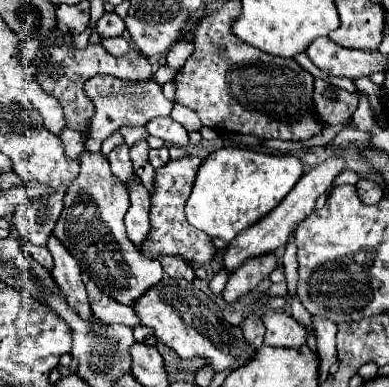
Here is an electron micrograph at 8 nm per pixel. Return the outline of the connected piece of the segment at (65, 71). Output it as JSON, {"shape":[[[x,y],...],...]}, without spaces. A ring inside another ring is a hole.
{"shape":[[[58,27],[58,31],[54,31],[54,35],[50,35],[50,39],[46,43],[42,43],[42,47],[40,47],[40,51],[34,59],[24,57],[24,65],[26,65],[26,71],[32,77],[38,75],[40,87],[48,95],[56,97],[58,103],[64,107],[66,127],[80,131],[80,133],[86,131],[86,127],[88,127],[88,123],[92,121],[92,115],[94,115],[94,103],[84,93],[84,83],[90,77],[112,75],[112,77],[118,77],[122,81],[146,81],[154,73],[150,61],[136,47],[132,47],[122,57],[112,57],[110,53],[106,53],[106,49],[102,45],[88,45],[84,51],[78,51],[72,45],[70,33],[62,31],[60,27]]]}

